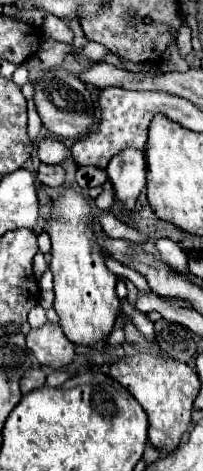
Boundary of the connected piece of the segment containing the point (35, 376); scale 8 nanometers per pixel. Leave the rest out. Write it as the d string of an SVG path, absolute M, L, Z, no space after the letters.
M29 368L29 370L25 372L25 376L21 378L19 384L21 384L21 392L23 392L23 394L29 394L31 390L41 388L41 386L45 384L45 372L43 372L43 370Z

